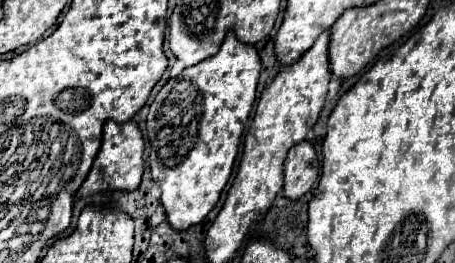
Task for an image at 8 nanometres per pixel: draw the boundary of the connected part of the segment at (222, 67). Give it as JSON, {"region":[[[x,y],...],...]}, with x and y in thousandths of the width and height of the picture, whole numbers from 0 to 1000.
{"region":[[[503,125],[477,209],[433,240],[429,255],[402,262],[402,278],[371,300],[336,376],[323,437],[323,506],[332,551],[327,627],[336,688],[354,711],[354,779],[363,787],[367,840],[385,863],[385,878],[407,878],[420,856],[442,848],[477,779],[481,741],[508,673],[525,536],[560,384],[569,270],[574,232],[560,179],[530,163],[516,125]]]}

